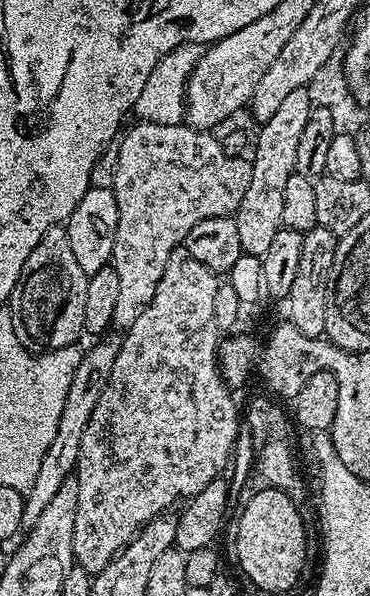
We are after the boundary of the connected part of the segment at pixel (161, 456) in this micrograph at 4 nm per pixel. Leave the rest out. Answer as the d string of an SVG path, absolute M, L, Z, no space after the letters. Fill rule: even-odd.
M179 249L168 257L168 265L164 265L164 273L156 285L156 293L152 293L152 301L136 317L136 321L130 327L125 328L121 336L122 344L120 353L116 357L116 365L112 365L110 379L104 385L100 397L96 401L96 409L92 409L92 418L88 421L88 429L84 429L84 441L80 441L80 457L76 474L78 477L78 508L76 509L76 529L72 549L74 561L77 566L83 567L89 573L97 573L116 558L137 535L138 530L148 521L152 521L157 515L167 514L177 499L189 500L204 485L208 485L213 479L223 474L226 462L230 459L230 450L238 439L238 423L240 427L240 407L234 404L234 395L231 384L222 378L222 368L218 365L218 344L220 342L220 328L216 325L216 317L212 317L212 304L216 297L220 279L213 271L209 271L192 253L185 249Z

